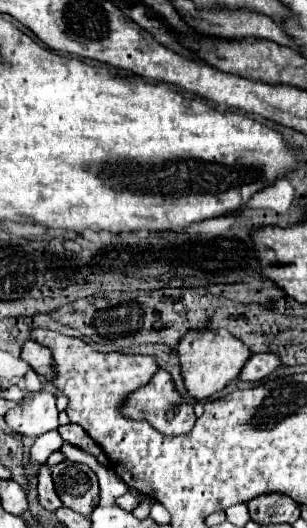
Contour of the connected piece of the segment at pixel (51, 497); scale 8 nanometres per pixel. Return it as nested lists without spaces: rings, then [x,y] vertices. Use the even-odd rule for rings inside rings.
[[[45,464],[41,466],[41,472],[39,472],[39,488],[37,490],[39,490],[39,502],[43,508],[47,508],[51,512],[55,512],[55,508],[63,508],[63,502],[55,494],[51,474],[49,474],[49,468]]]

